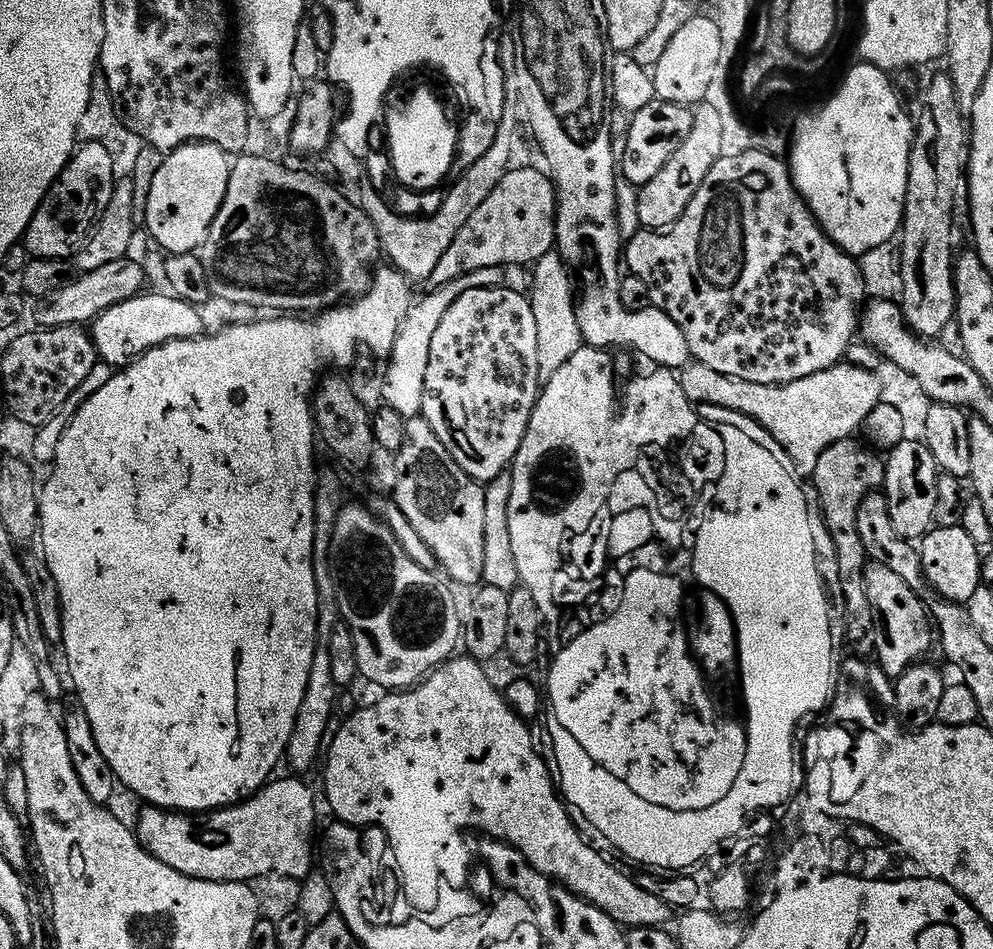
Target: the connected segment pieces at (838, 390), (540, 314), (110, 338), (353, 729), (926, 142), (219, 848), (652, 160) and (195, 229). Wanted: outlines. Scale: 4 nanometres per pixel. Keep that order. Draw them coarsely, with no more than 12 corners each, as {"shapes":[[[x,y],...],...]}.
{"shapes":[[[695,362],[692,405],[748,416],[801,477],[881,402],[875,371],[841,362],[774,386]],[[559,251],[536,261],[530,299],[546,382],[582,346]],[[141,294],[90,325],[113,369],[205,331],[199,307]],[[457,655],[326,748],[337,821],[459,908],[457,829],[625,929],[674,909],[584,848],[534,733]],[[951,76],[915,121],[898,263],[904,321],[956,315],[952,215],[970,132]],[[273,779],[189,814],[141,807],[140,847],[192,880],[314,872],[316,796]],[[659,98],[631,117],[618,172],[653,181],[689,138],[691,107]],[[216,144],[165,155],[146,231],[195,253],[226,198],[232,164]]]}

